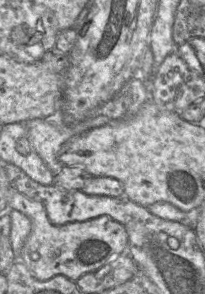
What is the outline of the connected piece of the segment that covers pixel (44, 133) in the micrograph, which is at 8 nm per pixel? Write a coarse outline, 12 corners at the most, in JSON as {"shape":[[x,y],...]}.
{"shape":[[103,115],[70,125],[26,122],[32,150],[56,175],[62,145],[106,125]]}

